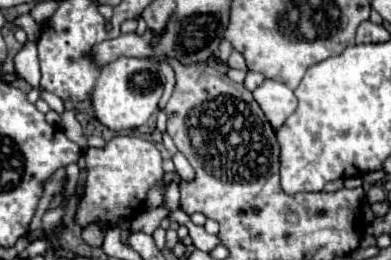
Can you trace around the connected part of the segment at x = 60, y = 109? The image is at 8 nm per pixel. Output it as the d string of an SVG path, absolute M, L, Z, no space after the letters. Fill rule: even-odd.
M40 91L40 97L50 105L50 109L52 111L56 111L58 115L64 115L64 103L62 103L62 99L58 99L54 93L48 93L48 91Z

